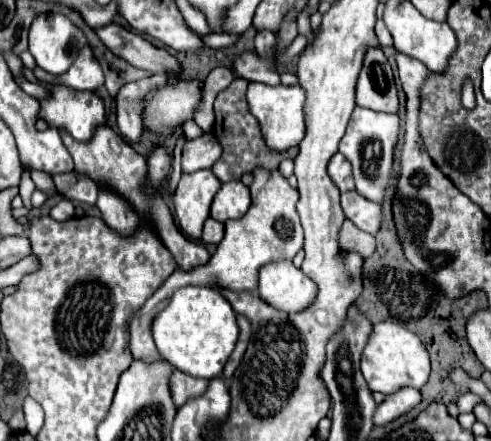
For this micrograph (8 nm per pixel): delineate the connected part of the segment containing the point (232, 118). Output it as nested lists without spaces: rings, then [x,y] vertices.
[[[234,79],[224,91],[220,91],[220,95],[216,95],[214,101],[214,115],[216,115],[216,123],[214,123],[214,135],[218,137],[220,145],[222,145],[222,157],[218,159],[218,163],[212,167],[212,173],[222,181],[232,181],[232,179],[240,179],[240,175],[250,173],[256,167],[268,167],[268,165],[278,165],[282,159],[286,157],[294,157],[298,153],[298,147],[288,149],[286,153],[282,153],[280,157],[276,157],[276,153],[272,155],[262,137],[260,137],[260,127],[258,121],[250,115],[248,111],[248,103],[246,103],[246,87],[248,83],[244,83],[244,79]]]

